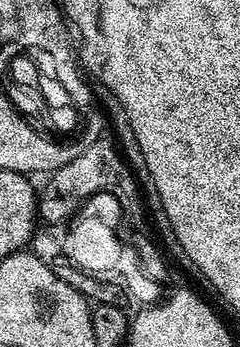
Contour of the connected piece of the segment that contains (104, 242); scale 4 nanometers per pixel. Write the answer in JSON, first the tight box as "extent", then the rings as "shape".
{"extent":[62,192,164,307],"shape":[[[109,192],[92,195],[82,203],[65,227],[62,258],[92,279],[115,287],[121,293],[123,290],[132,301],[138,302],[139,307],[152,306],[162,301],[164,290],[161,290],[160,282],[148,273],[137,247],[118,235],[122,218],[124,207],[115,195]]]}

